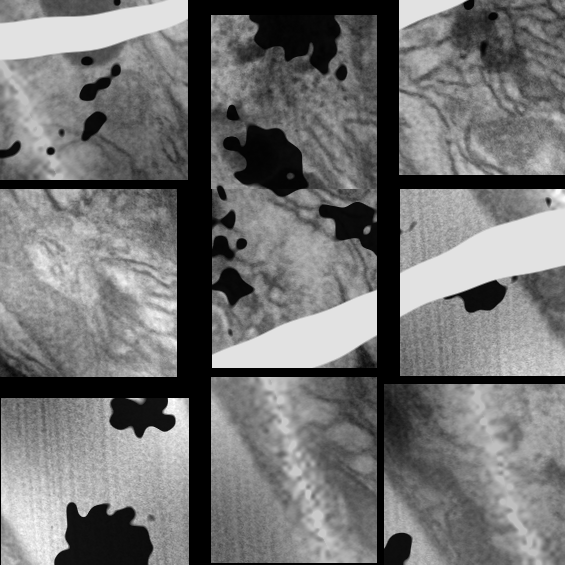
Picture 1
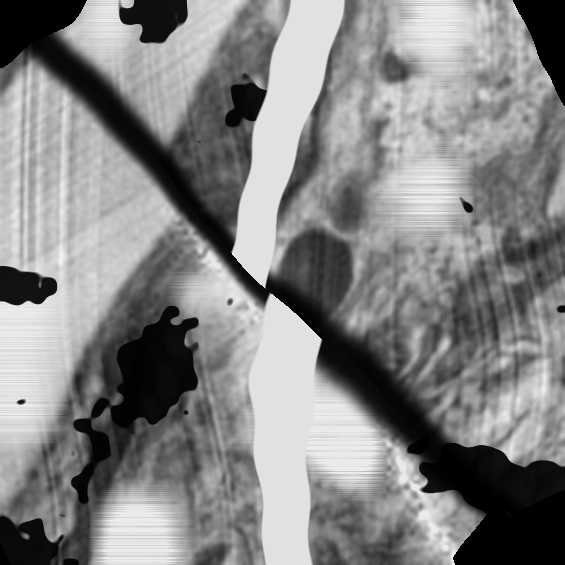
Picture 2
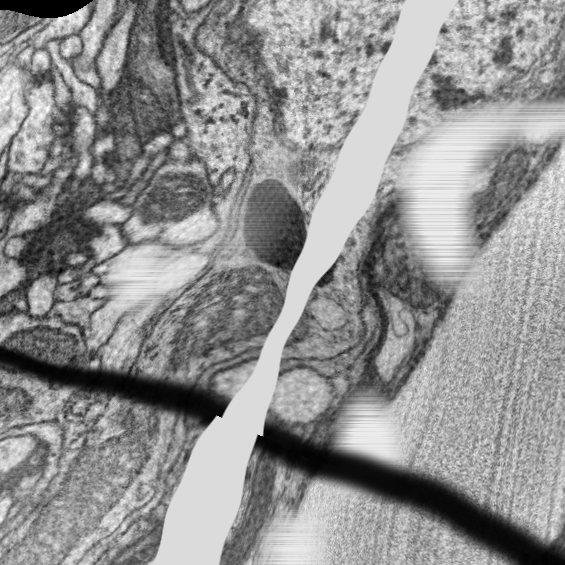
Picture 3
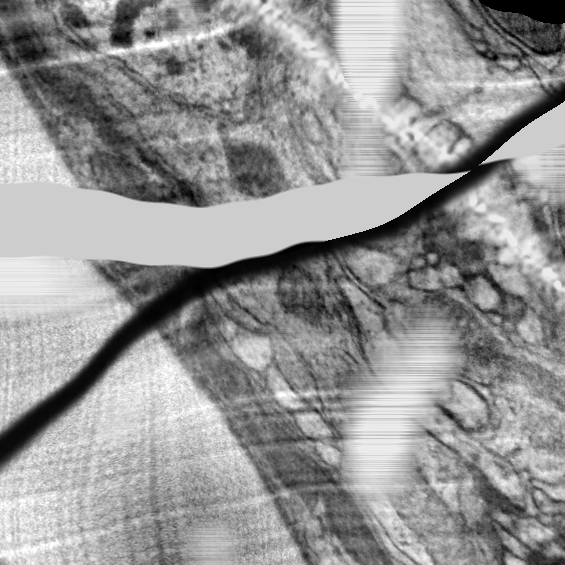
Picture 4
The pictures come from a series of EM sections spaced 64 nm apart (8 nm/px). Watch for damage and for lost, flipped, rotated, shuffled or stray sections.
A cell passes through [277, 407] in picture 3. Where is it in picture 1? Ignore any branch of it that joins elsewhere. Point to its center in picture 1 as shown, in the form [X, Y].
[77, 164]

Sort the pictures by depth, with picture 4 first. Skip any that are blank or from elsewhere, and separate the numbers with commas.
4, 1, 2, 3

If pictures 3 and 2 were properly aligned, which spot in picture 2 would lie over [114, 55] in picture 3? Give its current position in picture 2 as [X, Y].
[546, 303]

